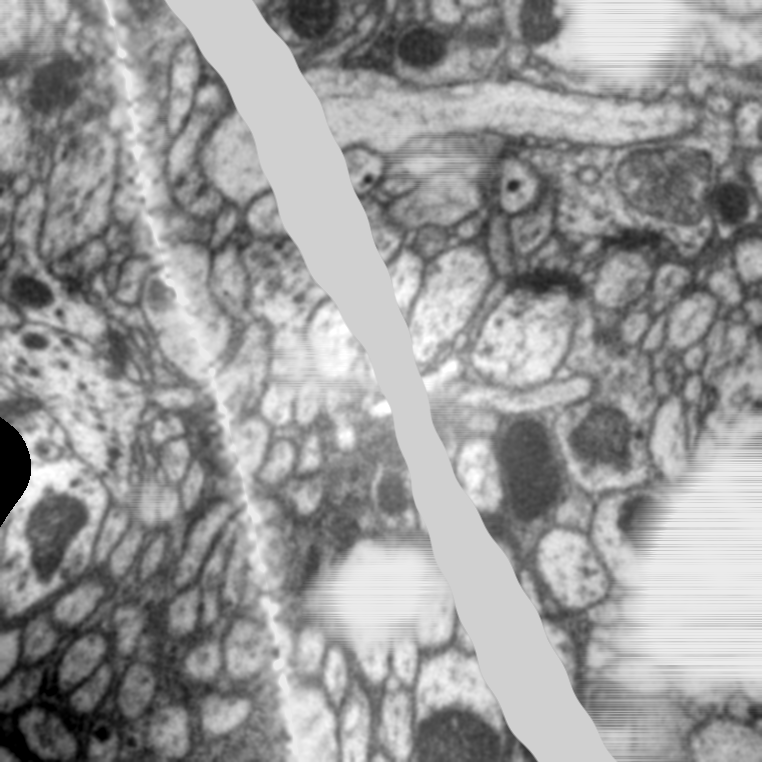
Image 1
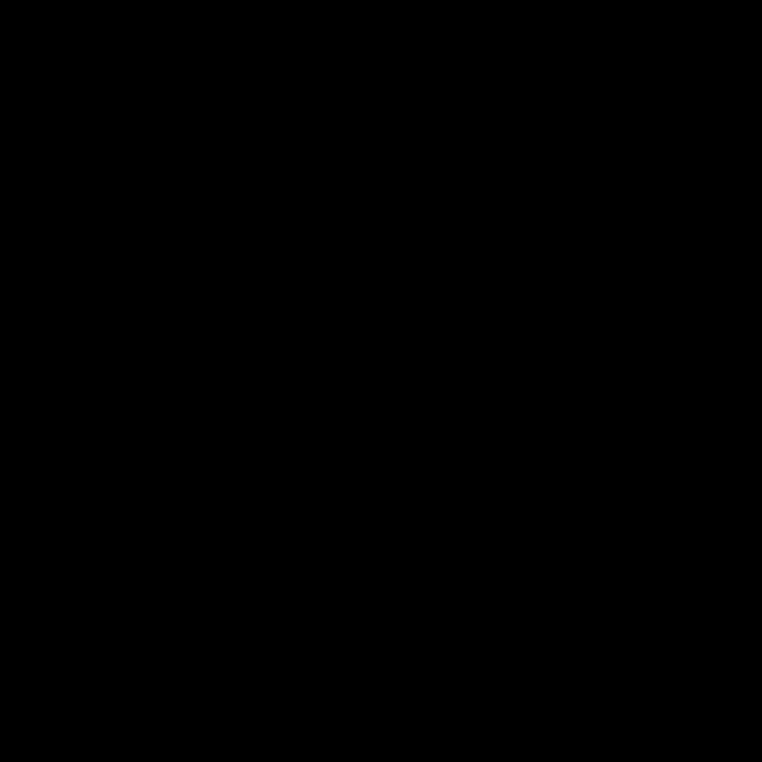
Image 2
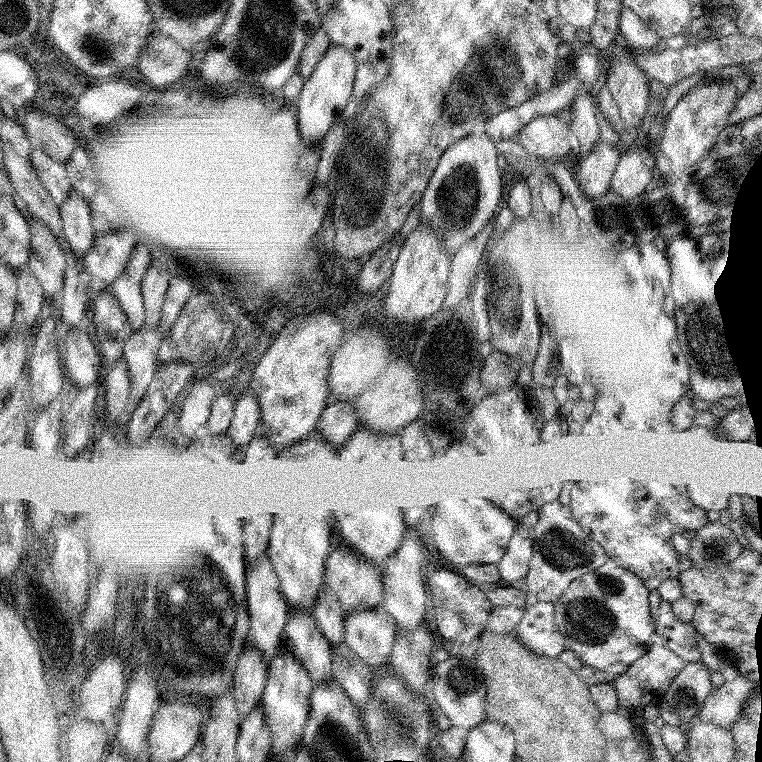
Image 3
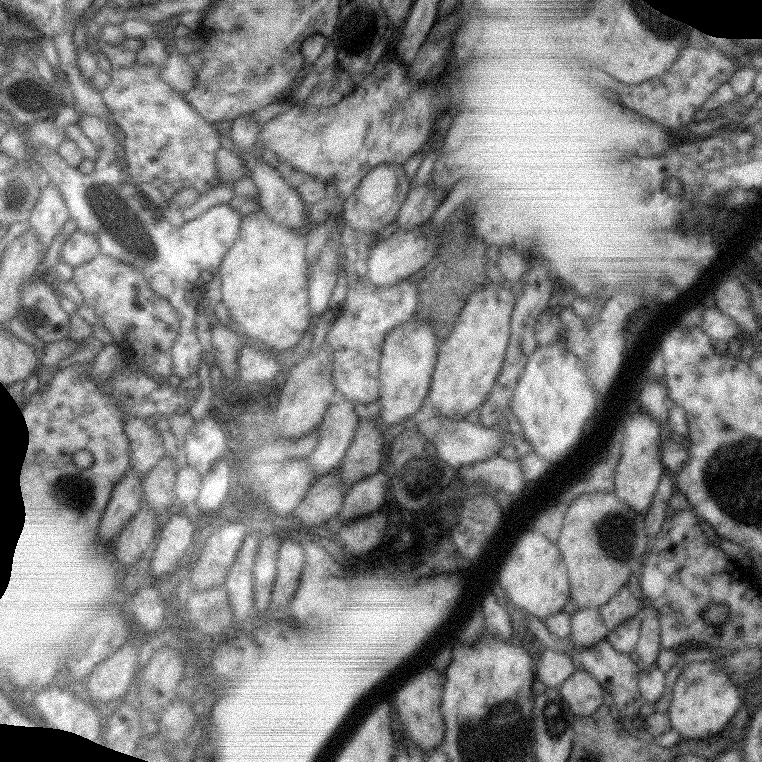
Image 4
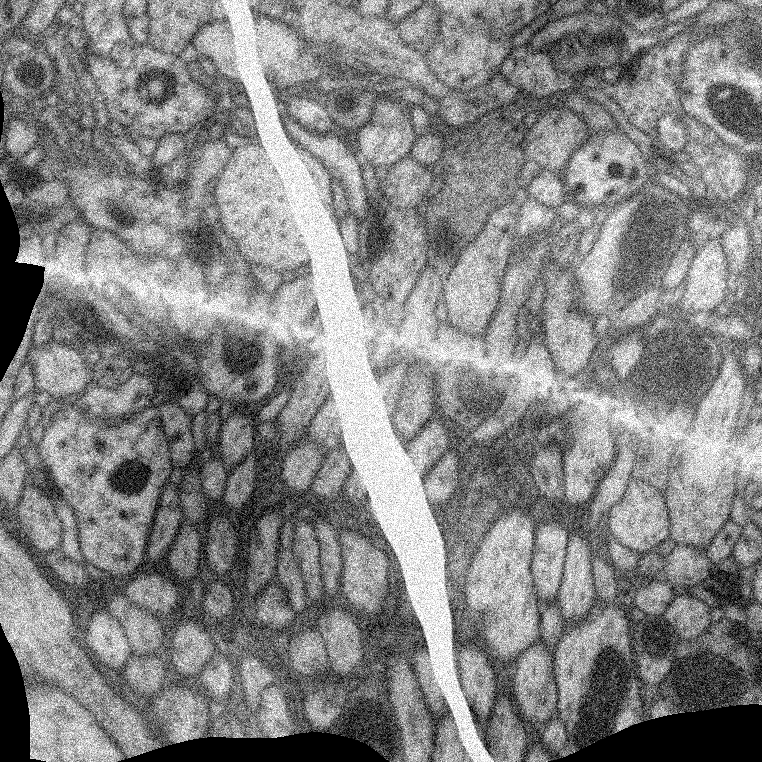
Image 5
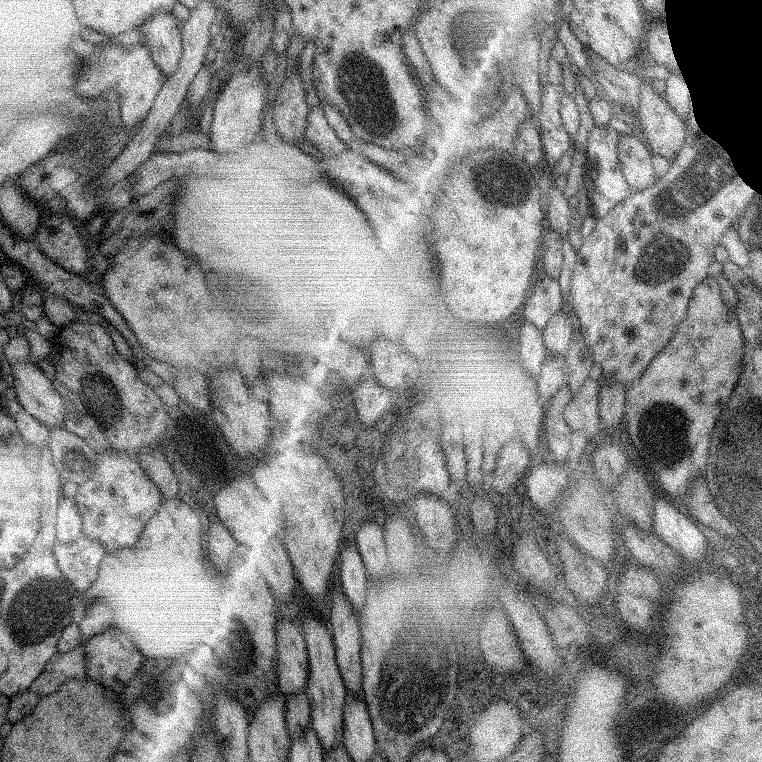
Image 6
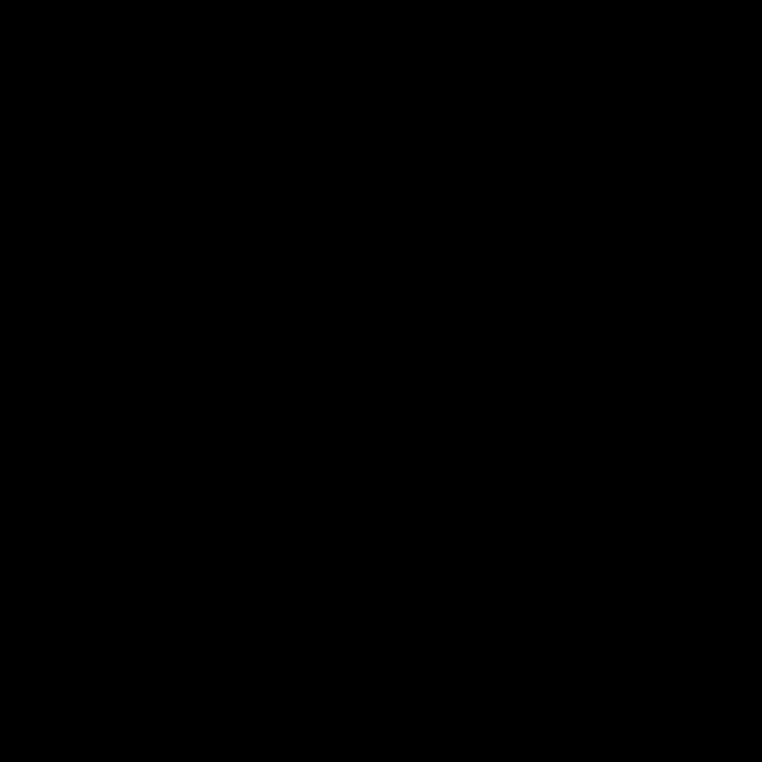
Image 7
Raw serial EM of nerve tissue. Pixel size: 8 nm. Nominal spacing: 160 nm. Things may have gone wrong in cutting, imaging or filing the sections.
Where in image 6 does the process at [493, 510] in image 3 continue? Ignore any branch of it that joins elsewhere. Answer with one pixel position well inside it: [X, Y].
[169, 552]

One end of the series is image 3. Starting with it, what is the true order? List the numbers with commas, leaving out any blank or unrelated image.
3, 6, 1, 4, 5

